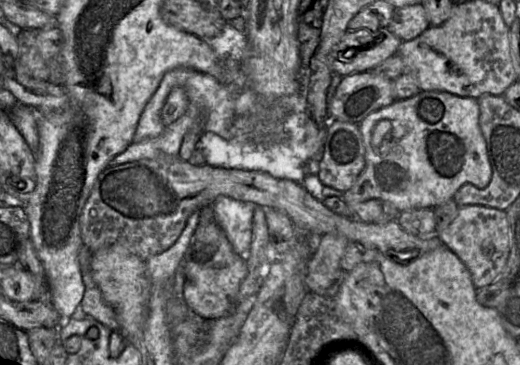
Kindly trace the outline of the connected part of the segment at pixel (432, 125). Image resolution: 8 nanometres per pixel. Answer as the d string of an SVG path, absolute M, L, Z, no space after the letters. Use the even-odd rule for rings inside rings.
M421 91L418 94L414 95L413 97L410 97L408 99L404 100L395 100L391 105L384 107L378 111L372 112L368 116L366 116L360 123L359 123L359 129L361 132L363 145L364 145L364 156L365 156L365 167L363 171L360 173L352 187L344 192L343 194L343 200L345 201L348 209L348 215L354 217L354 207L366 200L370 199L381 199L383 201L390 202L393 206L397 208L399 212L408 210L408 209L416 209L416 208L435 208L436 206L446 202L449 199L453 199L455 193L457 190L466 183L471 183L472 185L476 186L479 189L485 188L492 177L492 167L490 164L488 151L487 151L487 145L486 141L484 139L484 136L480 129L479 124L479 105L478 100L475 98L470 97L459 97L456 95L453 95L448 92L443 91ZM381 120L390 120L392 122L392 137L393 140L397 140L397 143L386 143L386 147L392 147L393 148L389 151L387 155L382 155L381 149L384 145L383 144L378 149L374 149L371 143L371 137L372 137L372 131L375 127L375 125L381 121Z

